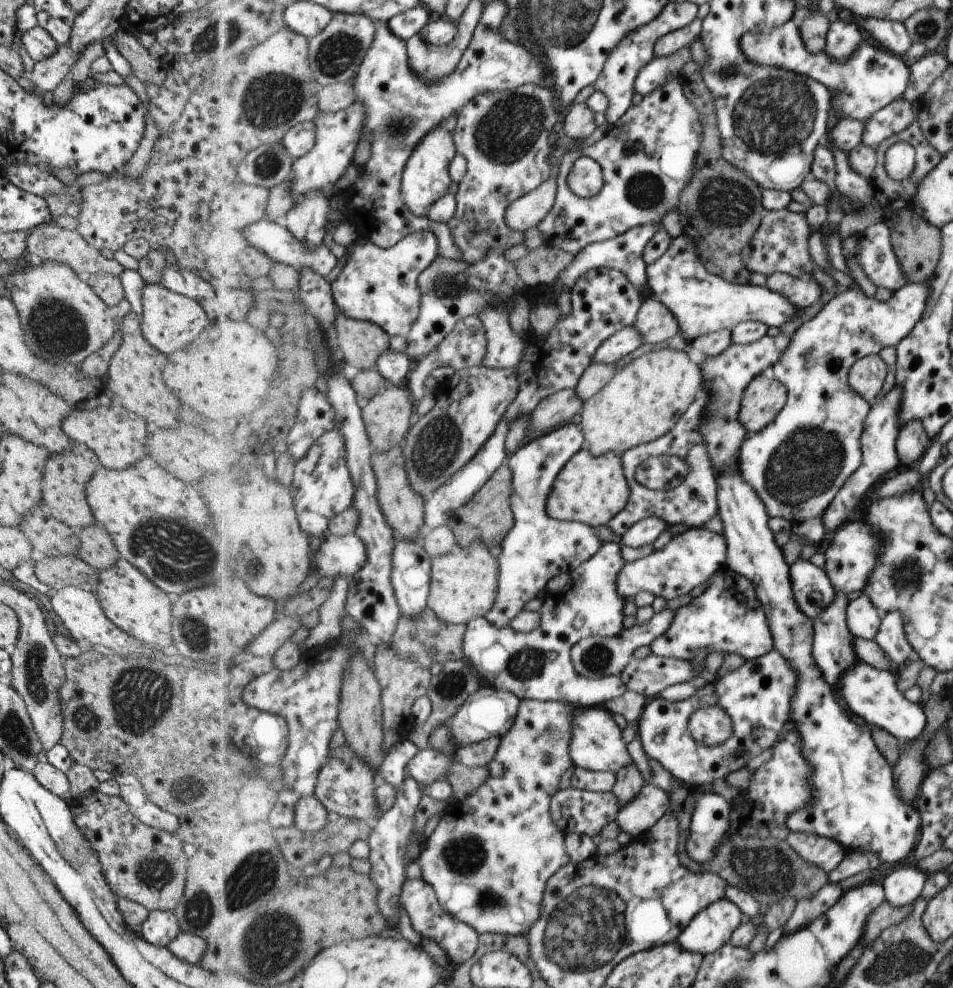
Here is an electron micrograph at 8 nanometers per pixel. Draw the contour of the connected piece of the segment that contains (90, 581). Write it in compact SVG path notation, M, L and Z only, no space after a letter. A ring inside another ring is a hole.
M76 555L45 556L33 563L34 576L53 591L73 586L94 593L98 571Z

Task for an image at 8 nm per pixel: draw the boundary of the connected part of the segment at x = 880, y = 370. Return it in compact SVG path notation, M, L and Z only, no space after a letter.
M880 354L865 356L853 364L849 382L872 406L878 400L889 367Z

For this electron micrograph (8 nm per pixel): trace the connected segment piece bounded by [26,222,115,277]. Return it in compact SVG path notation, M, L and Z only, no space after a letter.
M43 222L28 231L26 250L33 259L41 262L67 264L80 277L86 277L94 273L108 273L115 266L113 262L107 262L105 258L101 257L100 253L95 248L91 248L77 232L58 228L52 222Z

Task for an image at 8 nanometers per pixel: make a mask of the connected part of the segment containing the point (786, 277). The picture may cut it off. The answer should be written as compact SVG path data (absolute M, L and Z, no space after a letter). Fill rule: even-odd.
M775 272L768 278L765 287L779 292L798 309L813 306L821 298L821 286L812 276L795 277L783 272Z

